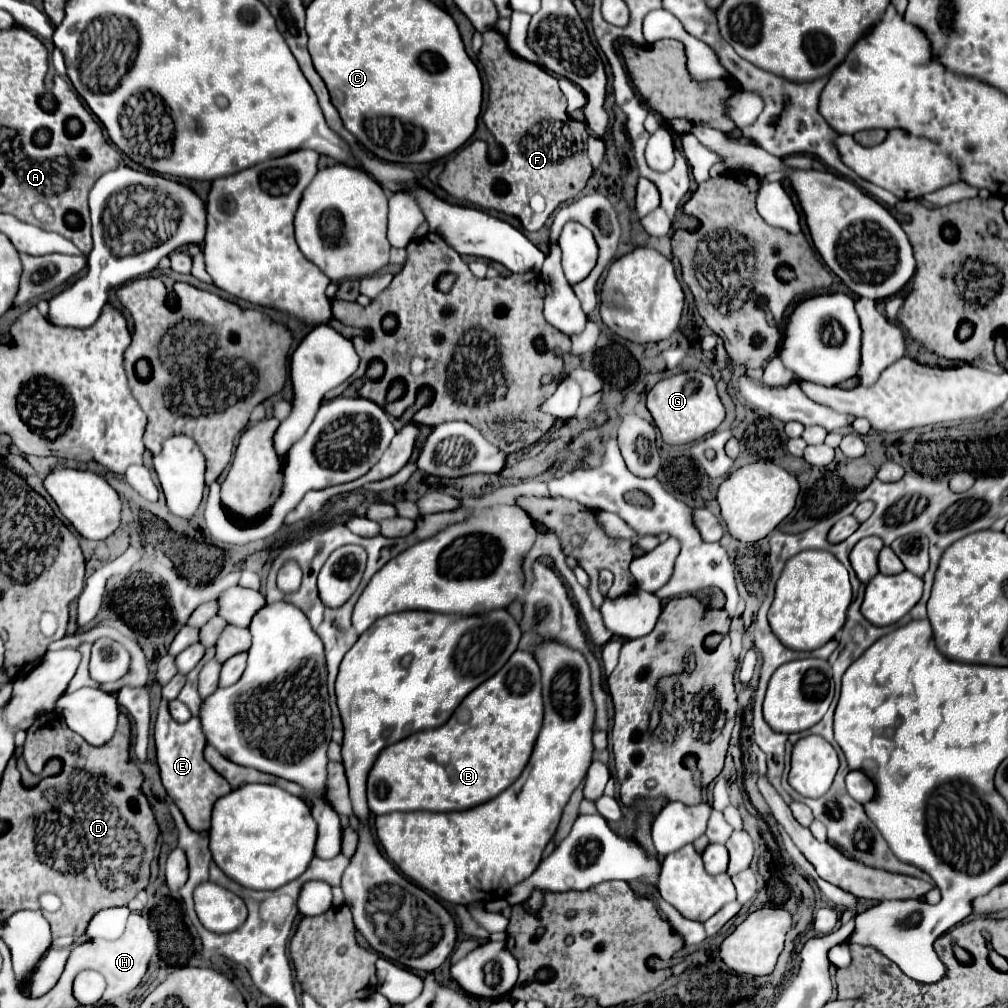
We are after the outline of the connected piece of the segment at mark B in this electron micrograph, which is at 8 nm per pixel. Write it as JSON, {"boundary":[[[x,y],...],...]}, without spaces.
{"boundary":[[[515,651],[501,671],[497,671],[461,701],[445,725],[419,731],[399,743],[387,745],[379,753],[367,779],[369,809],[375,815],[393,811],[461,811],[497,797],[525,769],[533,753],[535,739],[541,731],[541,721],[543,697],[539,665],[531,653]]]}

